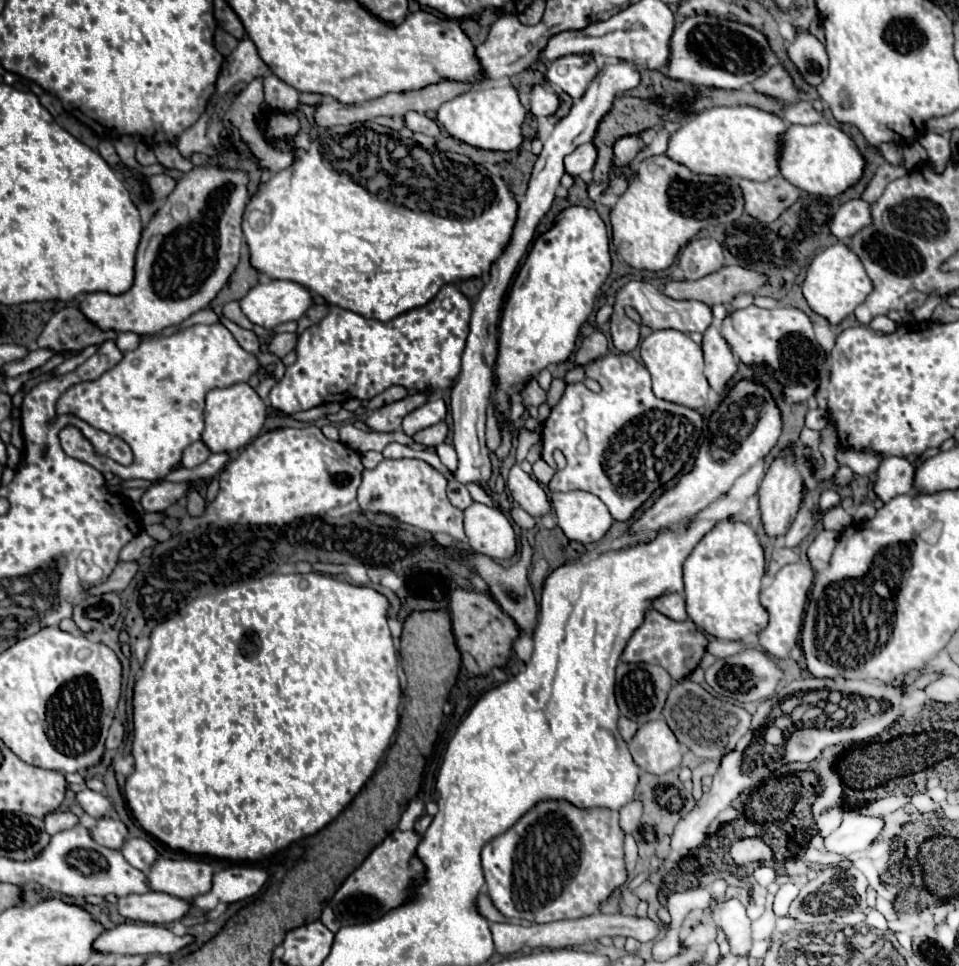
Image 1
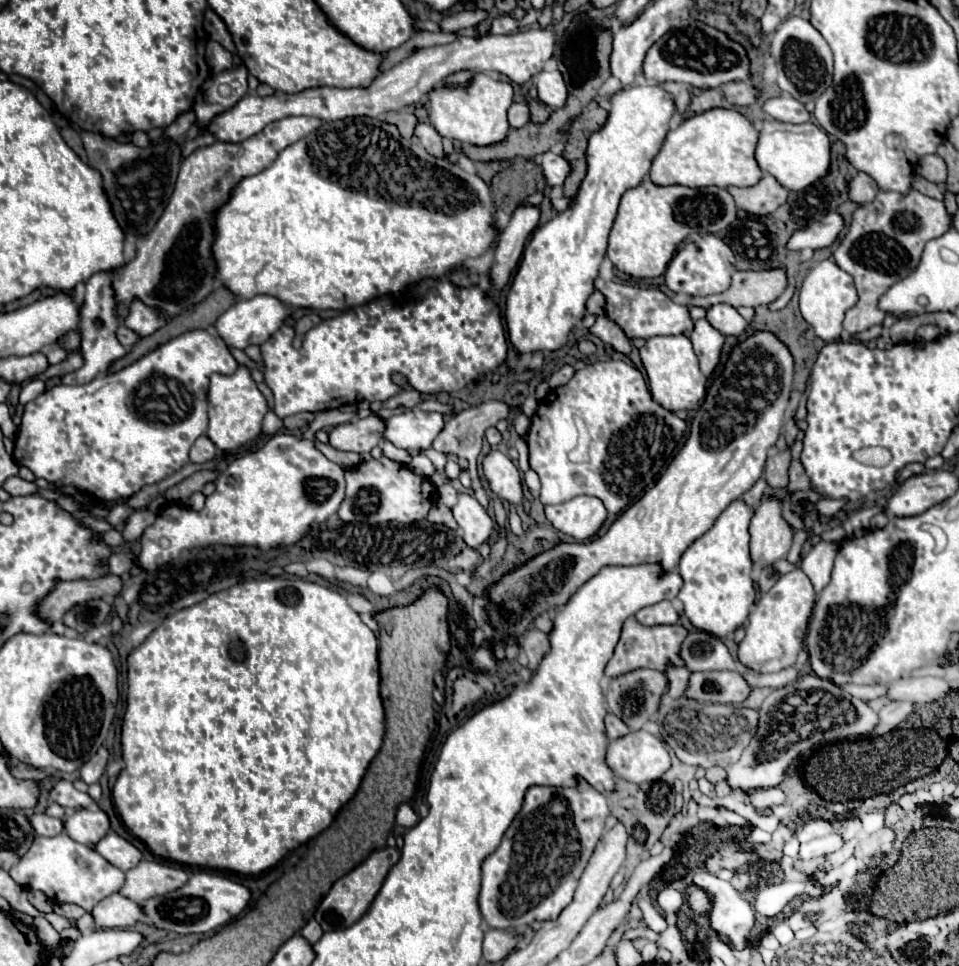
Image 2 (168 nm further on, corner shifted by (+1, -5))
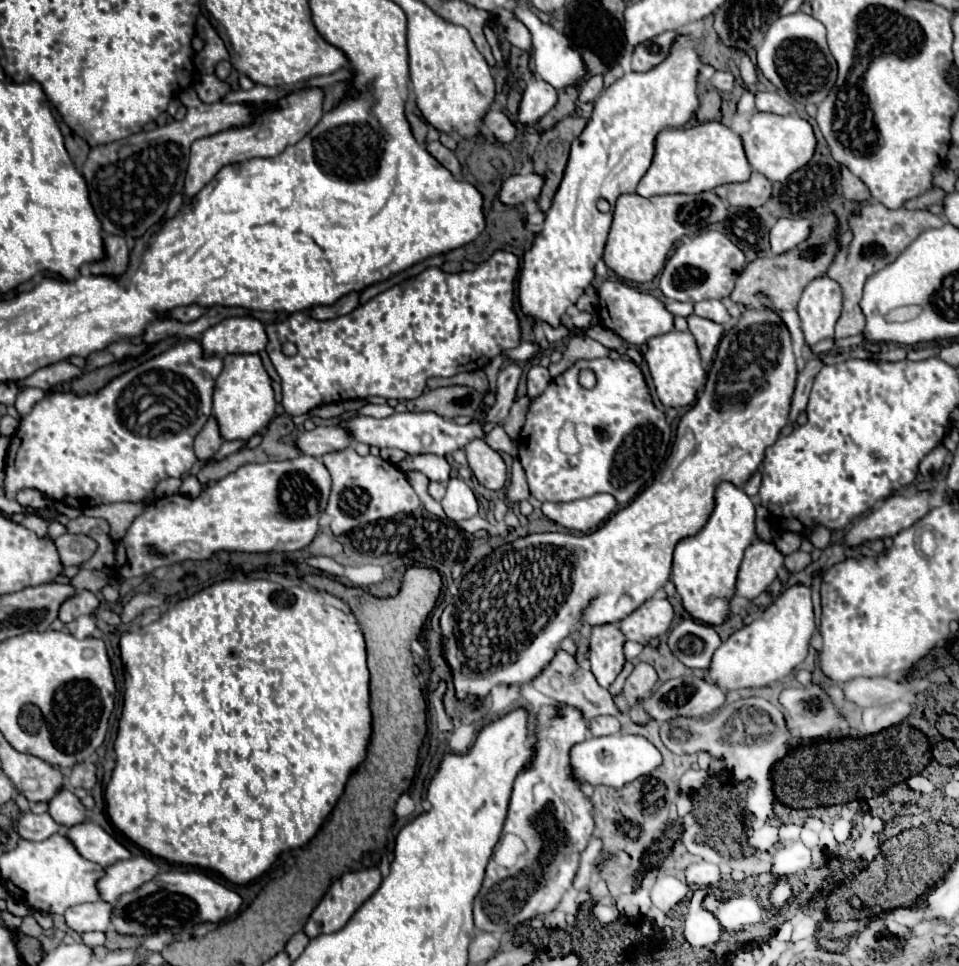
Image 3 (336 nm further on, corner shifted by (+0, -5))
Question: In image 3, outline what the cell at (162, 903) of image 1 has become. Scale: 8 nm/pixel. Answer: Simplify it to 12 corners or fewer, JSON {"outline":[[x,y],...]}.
{"outline":[[98,900],[64,912],[76,932],[102,930],[112,924],[112,904]]}

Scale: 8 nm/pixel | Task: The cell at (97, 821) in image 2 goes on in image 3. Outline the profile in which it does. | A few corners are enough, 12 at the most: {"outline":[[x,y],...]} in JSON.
{"outline":[[58,792],[48,814],[72,828],[86,822],[84,804],[70,792]]}

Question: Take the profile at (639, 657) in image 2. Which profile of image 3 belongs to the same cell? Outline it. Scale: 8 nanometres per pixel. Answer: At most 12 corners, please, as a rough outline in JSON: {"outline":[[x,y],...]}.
{"outline":[[618,622],[590,628],[590,666],[608,688],[624,670]]}

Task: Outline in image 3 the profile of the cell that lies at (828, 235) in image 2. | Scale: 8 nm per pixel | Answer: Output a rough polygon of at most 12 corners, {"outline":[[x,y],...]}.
{"outline":[[780,218],[770,230],[772,254],[784,254],[812,232],[806,218]]}

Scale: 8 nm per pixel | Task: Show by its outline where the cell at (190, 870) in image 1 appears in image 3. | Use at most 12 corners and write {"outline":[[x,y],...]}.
{"outline":[[146,856],[116,862],[98,882],[102,900],[150,882],[160,868]]}

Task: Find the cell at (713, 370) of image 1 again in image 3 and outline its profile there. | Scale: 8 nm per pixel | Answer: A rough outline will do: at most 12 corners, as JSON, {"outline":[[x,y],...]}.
{"outline":[[688,318],[704,368],[710,368],[724,328],[716,322]]}

